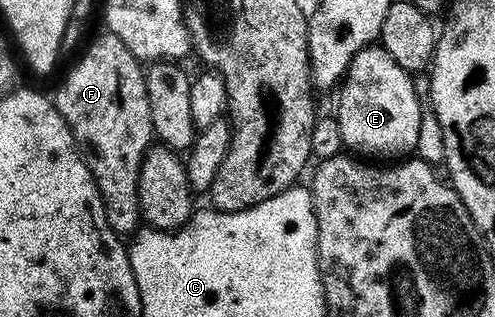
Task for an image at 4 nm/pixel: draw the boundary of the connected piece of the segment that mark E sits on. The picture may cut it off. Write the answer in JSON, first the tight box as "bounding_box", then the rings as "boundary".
{"bounding_box":[336,46,422,158],"boundary":[[[381,46],[364,48],[352,58],[341,92],[336,115],[343,145],[351,153],[366,158],[402,158],[417,149],[422,110],[411,73],[396,66]]]}

